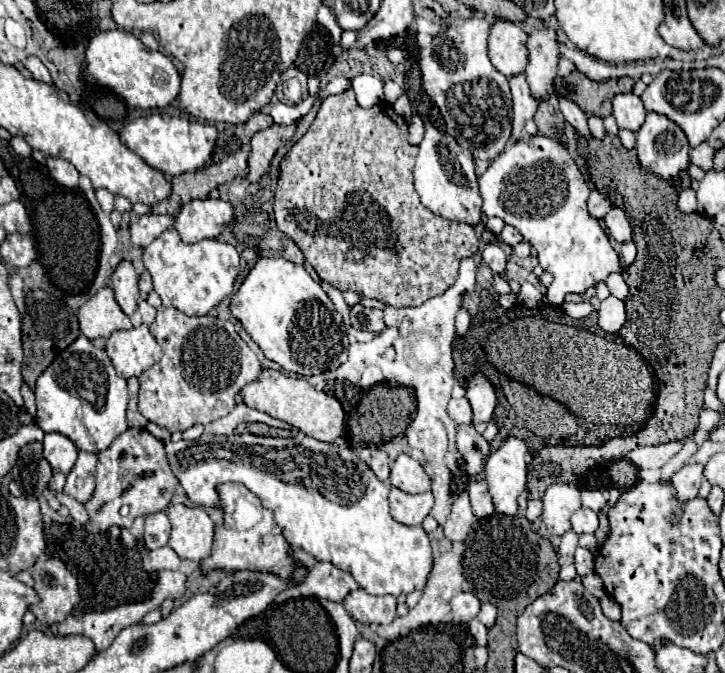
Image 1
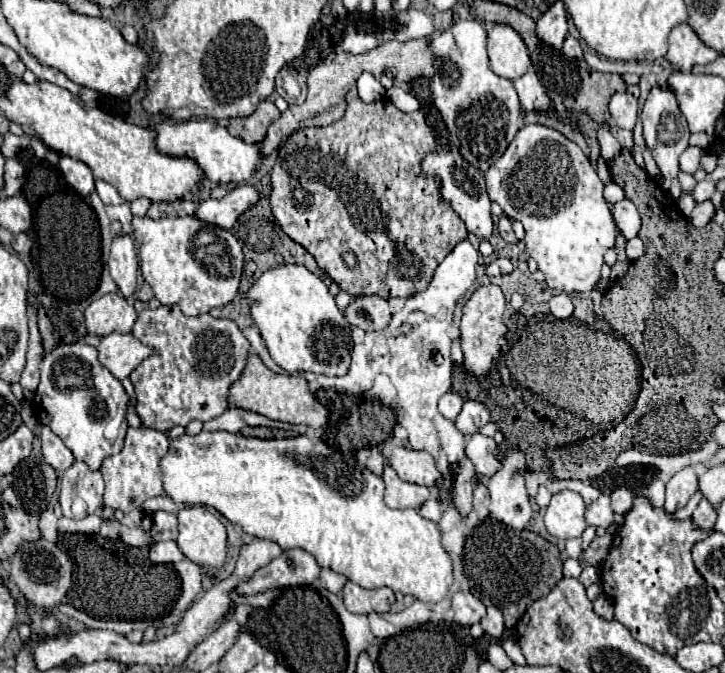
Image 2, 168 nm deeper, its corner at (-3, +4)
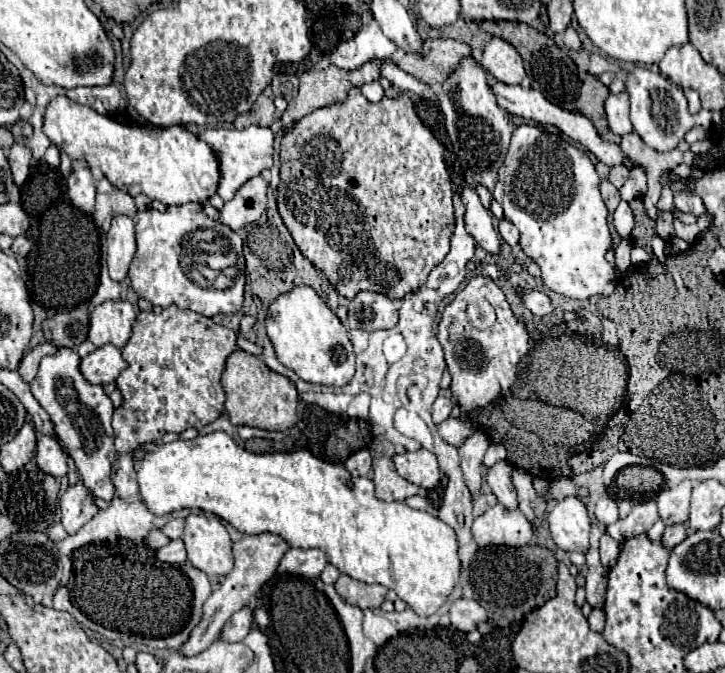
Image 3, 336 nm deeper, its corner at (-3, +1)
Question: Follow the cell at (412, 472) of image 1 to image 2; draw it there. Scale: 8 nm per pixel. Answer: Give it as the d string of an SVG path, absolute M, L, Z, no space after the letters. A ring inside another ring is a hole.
M399 447L393 451L389 465L403 481L415 485L431 487L441 477L441 473L435 469L433 457L427 451L413 451L413 449Z

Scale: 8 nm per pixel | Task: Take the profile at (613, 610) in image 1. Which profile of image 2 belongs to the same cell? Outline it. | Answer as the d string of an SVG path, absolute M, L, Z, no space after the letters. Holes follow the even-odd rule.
M601 593L601 595L593 601L593 609L595 609L595 613L601 615L603 619L613 619L615 609L613 609L613 603L607 599L607 595Z

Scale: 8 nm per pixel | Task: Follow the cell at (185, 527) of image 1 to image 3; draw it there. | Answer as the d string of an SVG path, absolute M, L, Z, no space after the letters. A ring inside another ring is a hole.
M187 516L183 542L187 548L187 558L195 568L203 570L209 576L225 576L231 572L233 542L217 516Z

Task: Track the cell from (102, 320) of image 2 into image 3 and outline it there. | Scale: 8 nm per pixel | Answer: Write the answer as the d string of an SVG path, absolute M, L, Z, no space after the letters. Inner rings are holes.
M123 300L103 302L91 312L89 340L97 348L105 344L123 348L131 338L133 322L135 322L135 308L129 302Z

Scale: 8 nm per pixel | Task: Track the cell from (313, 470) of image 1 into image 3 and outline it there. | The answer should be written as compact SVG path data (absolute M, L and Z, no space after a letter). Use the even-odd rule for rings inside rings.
M211 432L193 440L175 440L169 444L145 442L139 444L137 450L143 450L143 458L135 460L139 494L149 512L157 516L181 508L199 508L217 514L241 534L271 532L285 538L293 548L319 548L339 572L359 582L377 582L395 590L395 594L419 616L437 612L459 580L461 562L457 556L459 546L455 530L429 512L413 510L403 502L377 500L373 482L369 478L349 476L343 464L323 462L307 450L253 454L237 446L225 432Z

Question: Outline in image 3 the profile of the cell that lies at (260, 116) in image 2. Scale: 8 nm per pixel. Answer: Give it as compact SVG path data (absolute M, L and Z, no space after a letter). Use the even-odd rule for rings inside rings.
M261 94L261 96L255 100L255 104L253 104L253 108L251 108L249 112L239 114L239 116L235 118L235 128L237 128L237 130L243 130L243 128L247 128L247 126L251 126L251 124L257 124L257 126L273 126L279 118L281 118L281 114L279 114L279 110L275 108L273 100Z

